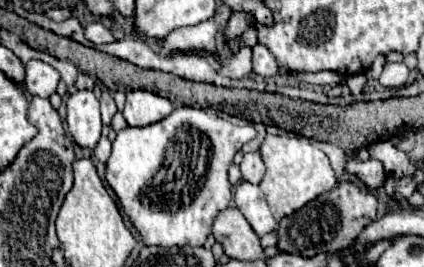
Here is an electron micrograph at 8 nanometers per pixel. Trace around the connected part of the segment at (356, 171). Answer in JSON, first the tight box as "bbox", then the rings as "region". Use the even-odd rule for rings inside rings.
{"bbox":[345,160,386,188],"region":[[[348,160],[345,171],[349,174],[358,176],[358,180],[368,186],[368,188],[378,188],[384,184],[386,174],[384,168],[378,160],[368,160],[368,162],[356,162],[356,160]]]}

